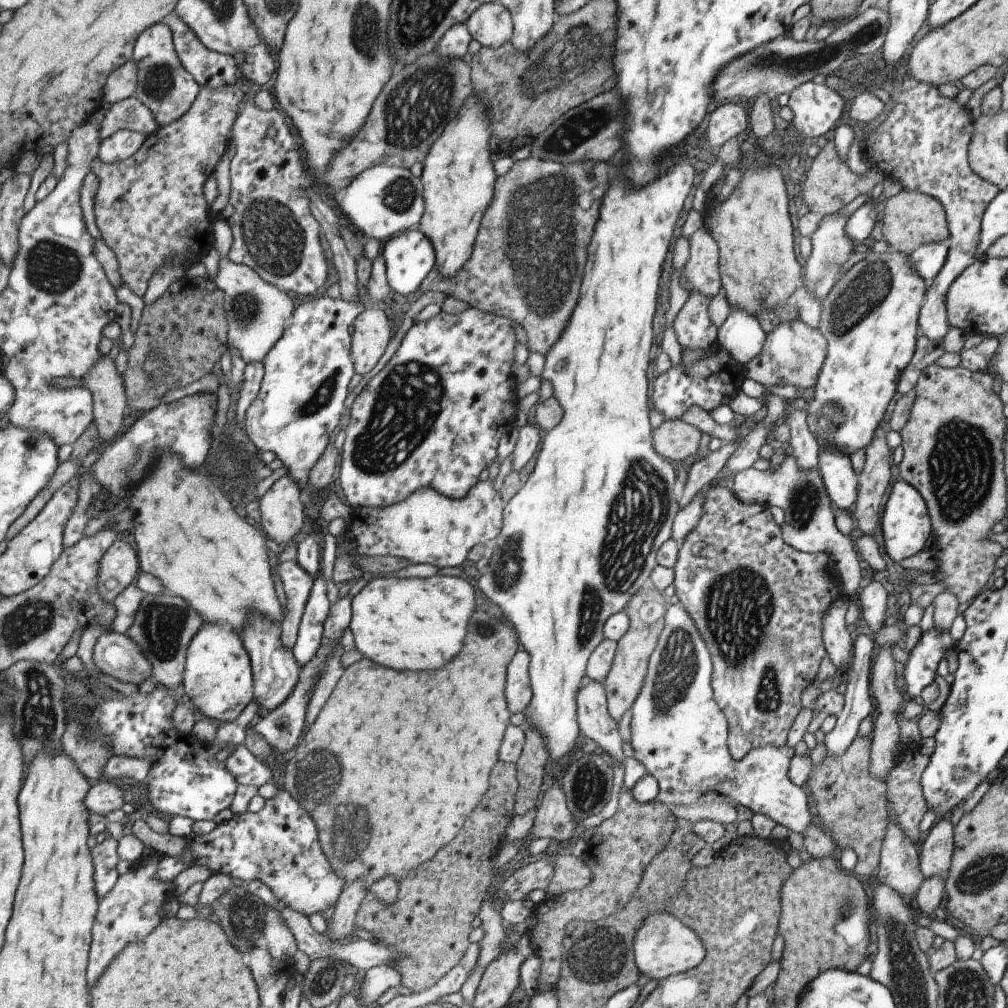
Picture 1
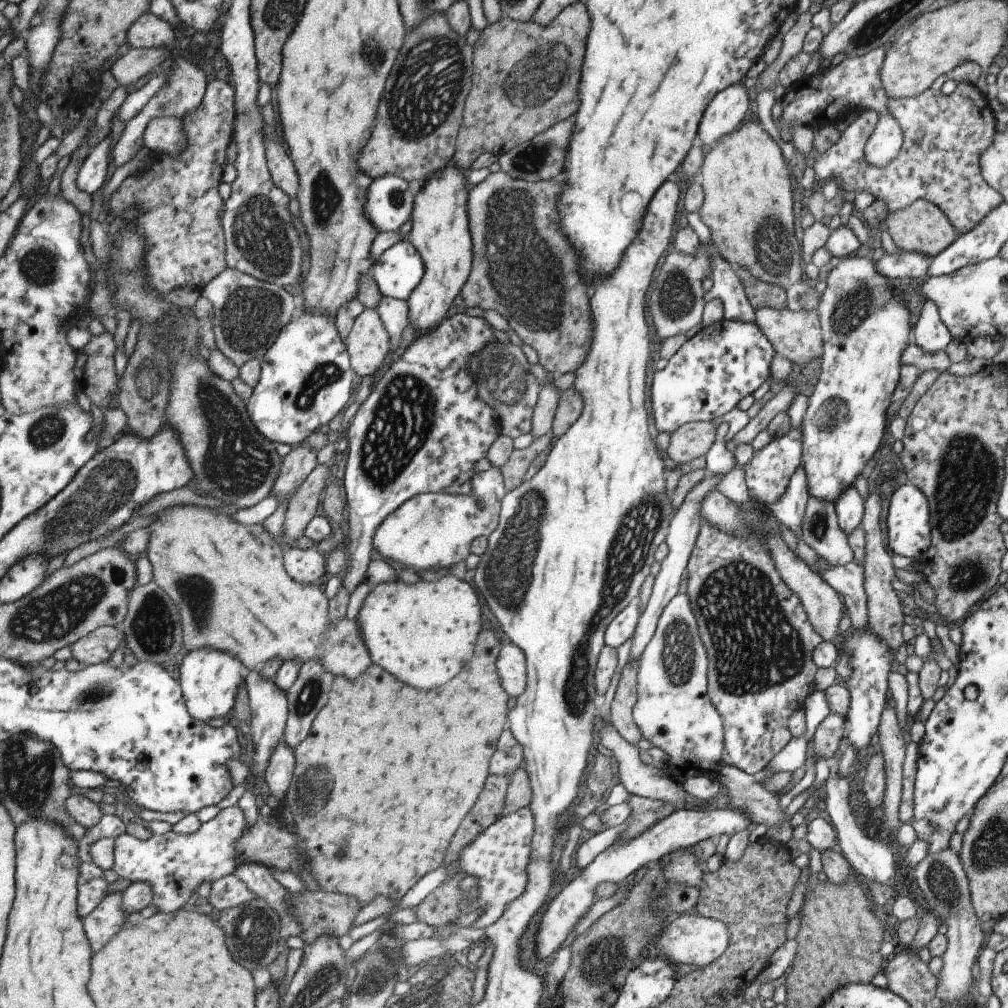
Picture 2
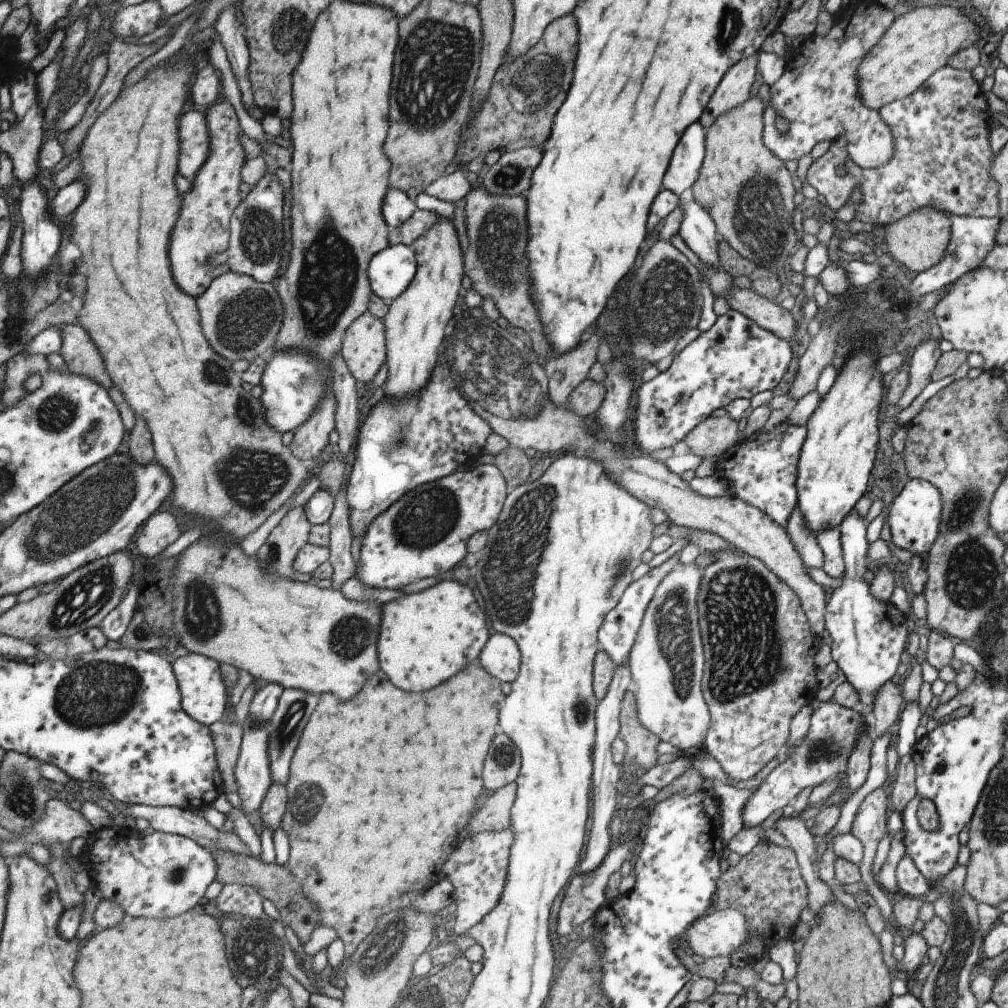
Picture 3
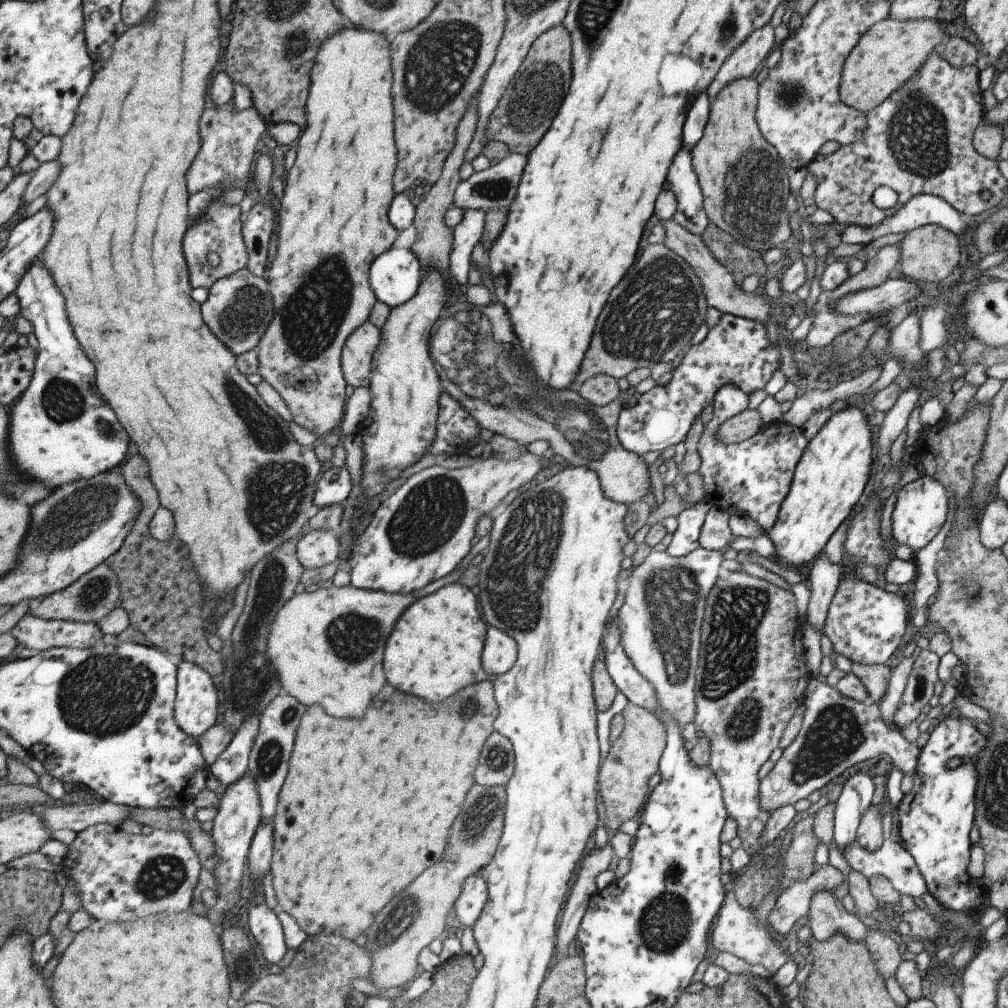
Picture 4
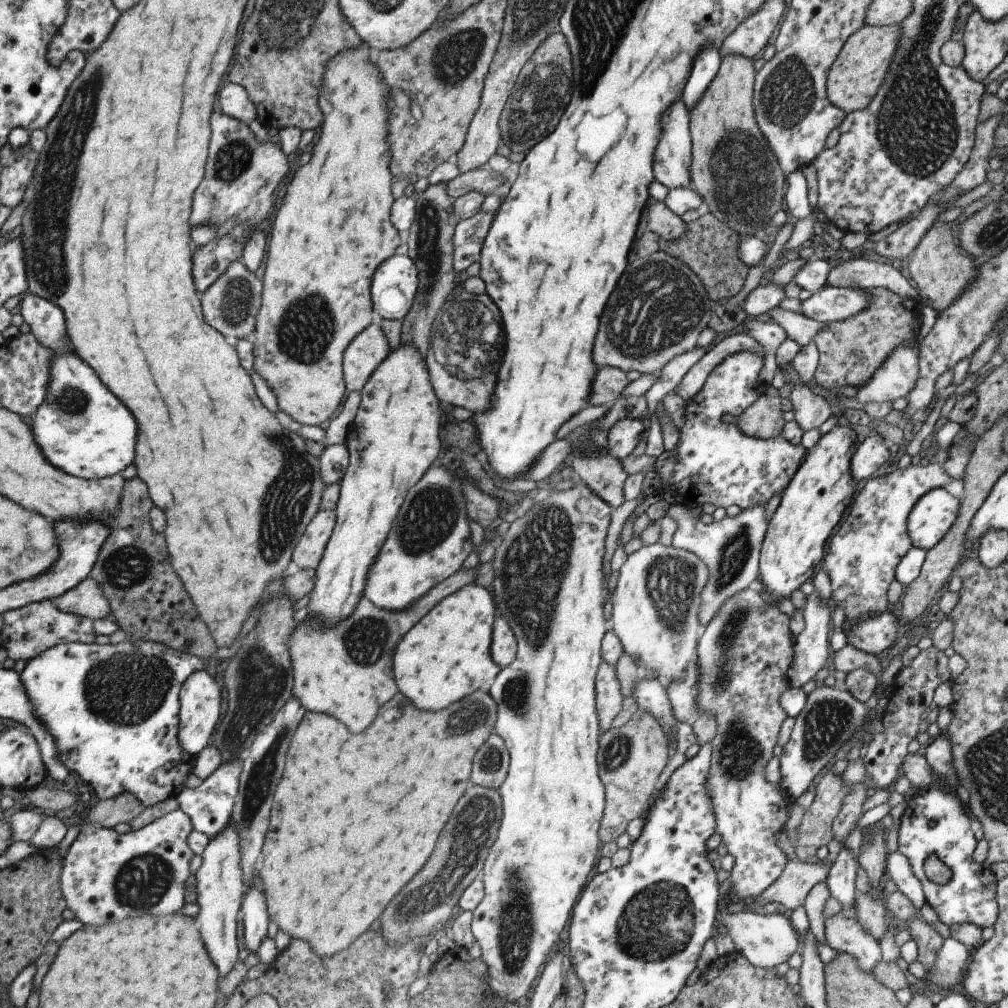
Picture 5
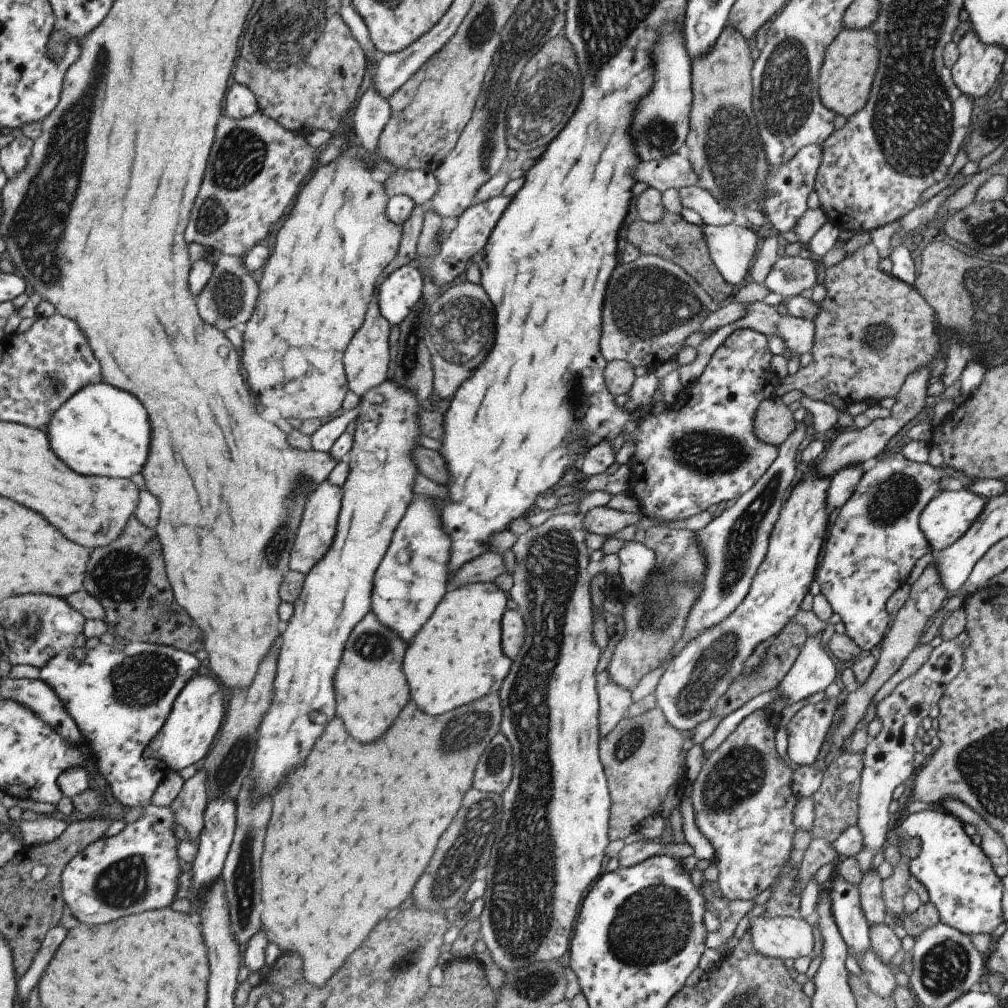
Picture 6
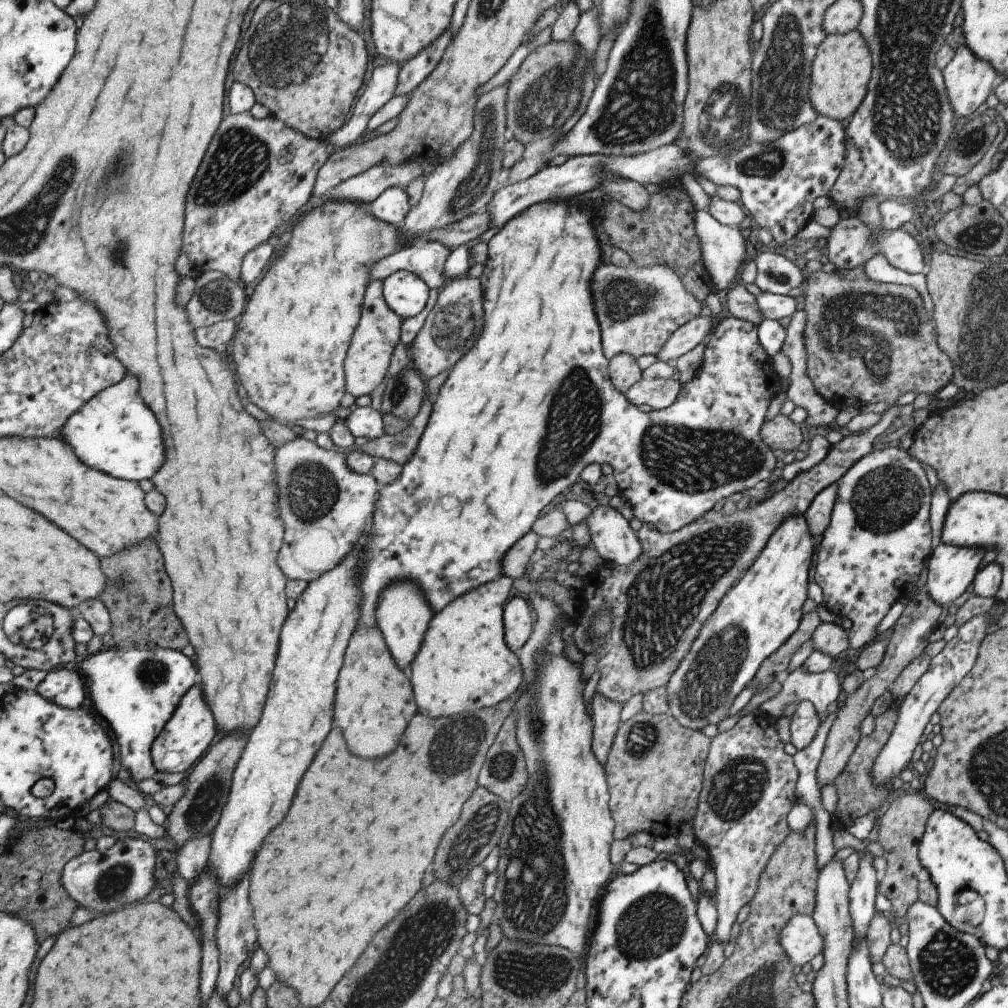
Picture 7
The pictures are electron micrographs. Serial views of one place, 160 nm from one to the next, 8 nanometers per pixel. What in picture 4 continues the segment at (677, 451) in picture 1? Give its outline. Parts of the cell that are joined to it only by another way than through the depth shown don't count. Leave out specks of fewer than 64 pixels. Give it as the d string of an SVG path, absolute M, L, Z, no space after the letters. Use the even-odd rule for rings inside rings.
M745 409L735 416L723 421L717 428L714 436L724 445L735 444L748 439L763 426L759 414L755 409Z

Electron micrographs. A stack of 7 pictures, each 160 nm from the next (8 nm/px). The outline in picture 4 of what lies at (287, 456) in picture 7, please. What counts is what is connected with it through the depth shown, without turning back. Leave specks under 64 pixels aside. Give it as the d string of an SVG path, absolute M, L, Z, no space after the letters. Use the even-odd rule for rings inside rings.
M306 529L297 541L296 557L304 569L314 569L338 560L340 542L333 533Z

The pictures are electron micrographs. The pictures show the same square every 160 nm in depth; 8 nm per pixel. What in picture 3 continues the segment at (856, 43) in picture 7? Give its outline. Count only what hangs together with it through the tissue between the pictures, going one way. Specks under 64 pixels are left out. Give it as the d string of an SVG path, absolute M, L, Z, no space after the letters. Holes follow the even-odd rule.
M937 4L934 6L919 5L910 7L907 13L893 19L887 30L880 36L877 44L869 50L858 66L858 95L860 101L873 110L878 110L891 101L903 100L912 92L924 86L924 82L937 69L946 65L947 59L964 48L973 47L979 38L977 25L965 14L951 5Z

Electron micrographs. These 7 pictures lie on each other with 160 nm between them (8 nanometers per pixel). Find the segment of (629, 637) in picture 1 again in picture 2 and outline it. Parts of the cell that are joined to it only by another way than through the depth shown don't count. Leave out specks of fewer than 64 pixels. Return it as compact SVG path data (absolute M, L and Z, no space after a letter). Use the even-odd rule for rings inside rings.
M638 658L629 659L621 671L609 706L608 720L612 727L629 743L633 744L641 736L632 719L632 708L636 701L636 670Z

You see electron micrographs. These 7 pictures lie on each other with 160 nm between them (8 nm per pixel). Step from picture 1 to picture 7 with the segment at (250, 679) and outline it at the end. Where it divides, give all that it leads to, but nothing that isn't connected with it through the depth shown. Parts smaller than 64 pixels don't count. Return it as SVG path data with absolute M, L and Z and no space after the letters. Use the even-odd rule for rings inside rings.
M197 684L191 688L191 692L183 698L183 704L179 704L179 712L175 711L171 716L169 724L164 728L151 747L155 766L163 773L185 773L195 762L199 762L205 752L212 747L219 735L217 734L217 722L209 708L209 704L203 698L203 690Z

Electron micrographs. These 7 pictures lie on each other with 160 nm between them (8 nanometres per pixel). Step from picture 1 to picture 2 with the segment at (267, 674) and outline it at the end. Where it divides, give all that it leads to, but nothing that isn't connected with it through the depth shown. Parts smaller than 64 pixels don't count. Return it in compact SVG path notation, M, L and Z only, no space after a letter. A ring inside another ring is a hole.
M253 669L246 674L246 687L248 688L249 704L251 708L251 722L249 736L255 747L255 754L252 755L254 761L252 772L255 777L263 777L265 768L269 762L274 748L281 743L282 735L285 732L286 716L289 710L286 706L286 691L281 690L273 680L264 679L260 670Z

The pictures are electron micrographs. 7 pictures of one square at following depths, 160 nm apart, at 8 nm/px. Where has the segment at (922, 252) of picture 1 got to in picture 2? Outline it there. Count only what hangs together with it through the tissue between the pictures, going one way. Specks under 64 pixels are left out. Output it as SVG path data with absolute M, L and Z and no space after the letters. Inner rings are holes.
M899 251L884 255L876 260L877 274L888 279L893 278L926 278L927 269L932 258L915 251Z

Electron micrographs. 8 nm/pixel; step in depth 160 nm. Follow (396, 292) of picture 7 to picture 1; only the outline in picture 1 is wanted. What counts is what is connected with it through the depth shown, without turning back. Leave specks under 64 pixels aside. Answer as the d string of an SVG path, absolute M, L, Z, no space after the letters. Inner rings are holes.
M417 225L410 227L407 231L394 234L382 242L380 254L384 258L386 279L391 293L411 294L417 290L419 283L426 274L434 268L434 250L430 240L422 235Z

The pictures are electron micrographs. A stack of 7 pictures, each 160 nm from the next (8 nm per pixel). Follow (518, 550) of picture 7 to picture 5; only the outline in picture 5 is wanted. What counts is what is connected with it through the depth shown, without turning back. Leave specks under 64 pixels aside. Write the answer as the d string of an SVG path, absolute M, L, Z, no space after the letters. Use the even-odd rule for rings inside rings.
M477 568L473 570L461 570L453 573L451 576L448 576L445 580L439 582L434 587L431 587L429 591L426 592L425 595L421 595L418 598L418 601L415 601L410 607L407 607L404 611L388 611L387 609L382 609L376 607L374 604L371 604L367 598L364 596L358 600L358 603L354 606L354 609L350 612L350 615L347 615L344 619L341 619L338 623L331 625L330 627L326 627L325 625L320 625L320 622L317 619L310 619L309 617L305 617L301 622L293 627L293 630L290 632L290 635L286 640L286 647L289 651L290 665L292 668L292 696L298 700L298 703L306 711L311 712L323 712L323 714L329 714L329 716L333 716L333 718L337 718L343 726L347 726L347 730L351 732L351 734L357 734L357 732L361 732L361 730L365 730L367 726L369 726L369 722L373 720L373 716L375 716L375 712L377 712L377 708L383 704L383 702L387 702L395 692L397 692L397 688L395 688L395 684L393 684L393 671L391 668L391 659L392 652L394 651L395 645L399 642L399 639L413 626L422 616L425 616L425 613L428 610L431 610L442 598L445 598L448 594L452 592L458 591L463 585L468 585L469 583L473 583L474 573Z

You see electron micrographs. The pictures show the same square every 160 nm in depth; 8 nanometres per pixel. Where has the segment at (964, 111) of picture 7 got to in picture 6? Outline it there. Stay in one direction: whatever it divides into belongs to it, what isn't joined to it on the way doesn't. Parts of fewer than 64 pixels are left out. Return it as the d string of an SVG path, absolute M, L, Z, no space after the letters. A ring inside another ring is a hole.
M971 28L964 33L956 44L958 57L951 65L952 82L970 100L988 94L999 73L1006 53L999 45L986 45Z

